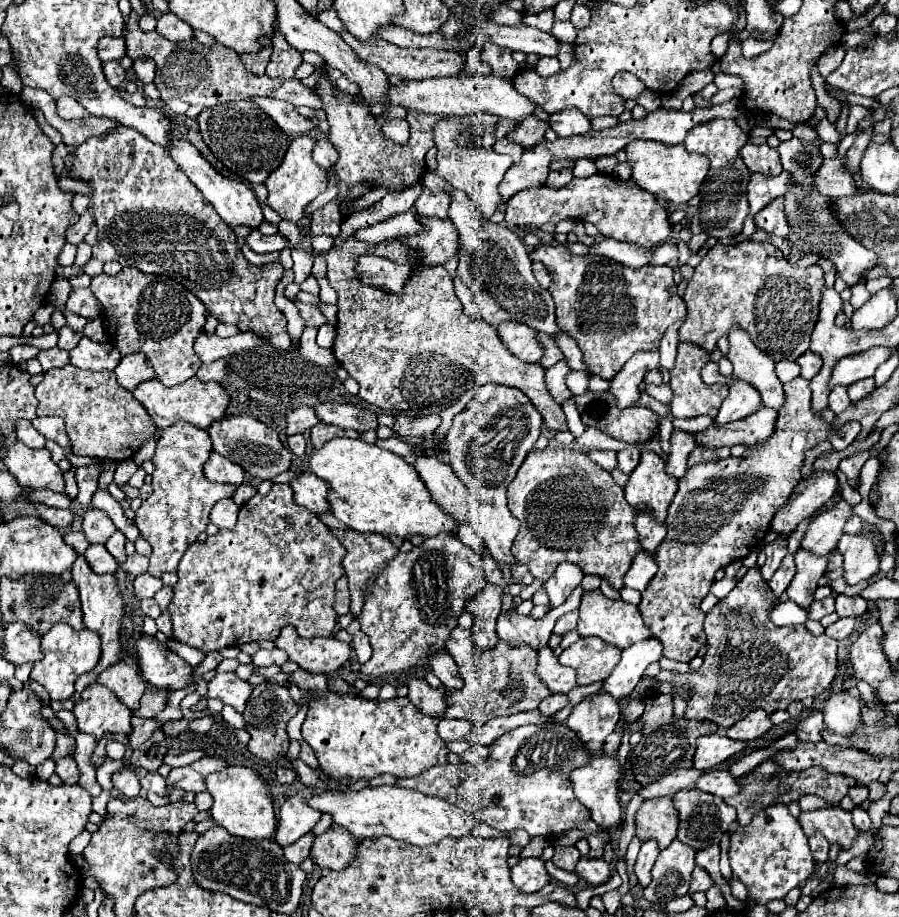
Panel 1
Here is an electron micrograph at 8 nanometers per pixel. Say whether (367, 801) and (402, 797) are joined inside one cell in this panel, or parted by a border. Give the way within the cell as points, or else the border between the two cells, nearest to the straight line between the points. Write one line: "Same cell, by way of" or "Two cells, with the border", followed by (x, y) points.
Same cell, by way of (384, 798)

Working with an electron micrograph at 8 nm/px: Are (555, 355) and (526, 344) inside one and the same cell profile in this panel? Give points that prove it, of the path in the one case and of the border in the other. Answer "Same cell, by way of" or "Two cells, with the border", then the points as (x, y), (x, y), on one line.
Two cells, with the border (537, 331), (536, 340), (540, 343), (540, 346), (543, 350), (543, 356), (539, 363)

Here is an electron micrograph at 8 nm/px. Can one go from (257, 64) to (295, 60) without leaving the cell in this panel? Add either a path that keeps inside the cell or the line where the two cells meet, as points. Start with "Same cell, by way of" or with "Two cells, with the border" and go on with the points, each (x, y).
Two cells, with the border (265, 75), (265, 69), (268, 65), (268, 62), (270, 61), (270, 56), (272, 53), (270, 41)

